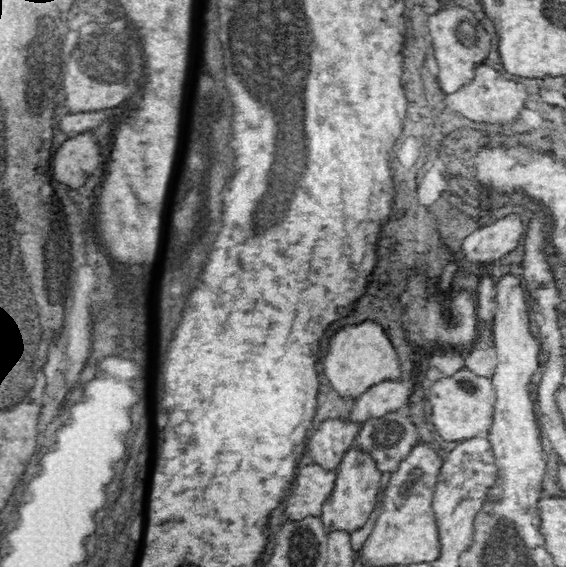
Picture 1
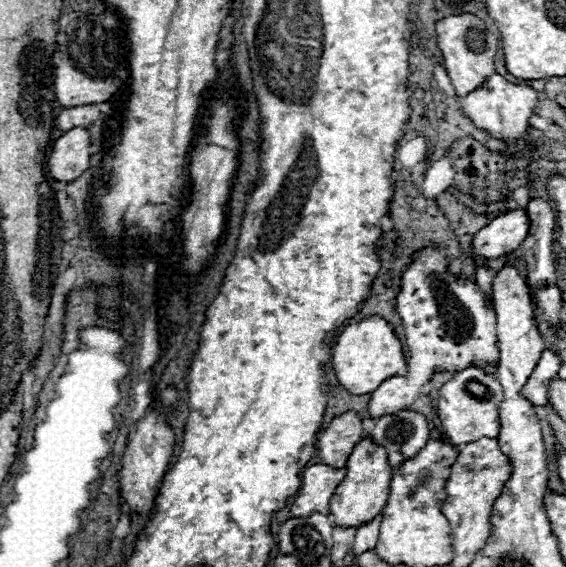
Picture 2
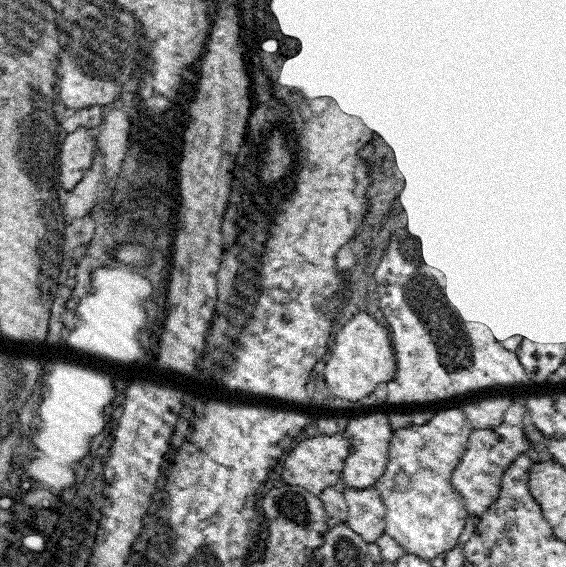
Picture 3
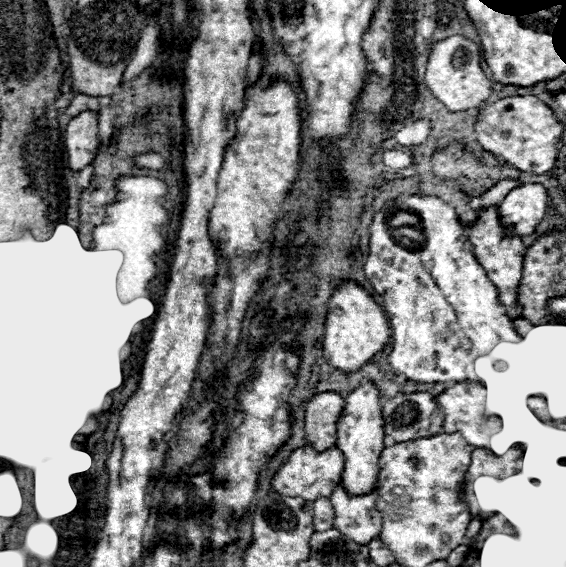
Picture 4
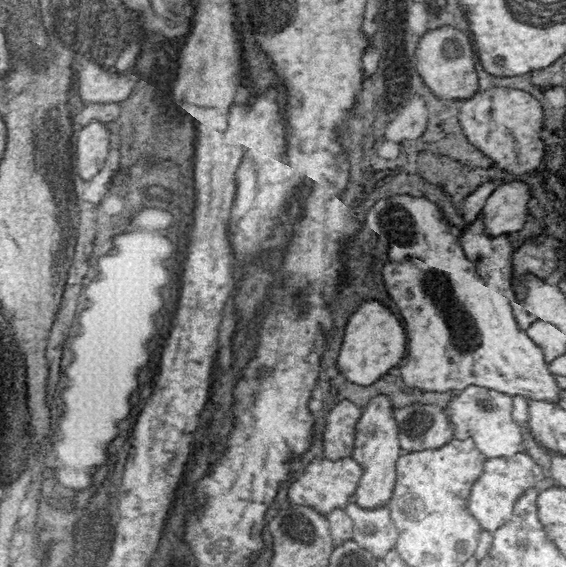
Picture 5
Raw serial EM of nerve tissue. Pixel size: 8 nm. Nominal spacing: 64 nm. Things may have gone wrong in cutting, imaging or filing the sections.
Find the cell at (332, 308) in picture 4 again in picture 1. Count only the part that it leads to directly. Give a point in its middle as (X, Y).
(360, 355)

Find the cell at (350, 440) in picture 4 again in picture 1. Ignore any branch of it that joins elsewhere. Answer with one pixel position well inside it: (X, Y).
(356, 493)

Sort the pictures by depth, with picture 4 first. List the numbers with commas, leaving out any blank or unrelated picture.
4, 5, 3, 2, 1

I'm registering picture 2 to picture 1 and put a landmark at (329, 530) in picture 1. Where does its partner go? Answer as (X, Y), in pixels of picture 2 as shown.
(336, 531)

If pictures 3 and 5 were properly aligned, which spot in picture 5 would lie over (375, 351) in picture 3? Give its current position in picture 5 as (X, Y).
(389, 343)

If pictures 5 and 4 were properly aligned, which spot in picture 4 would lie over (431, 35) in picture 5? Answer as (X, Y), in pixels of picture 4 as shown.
(444, 42)

